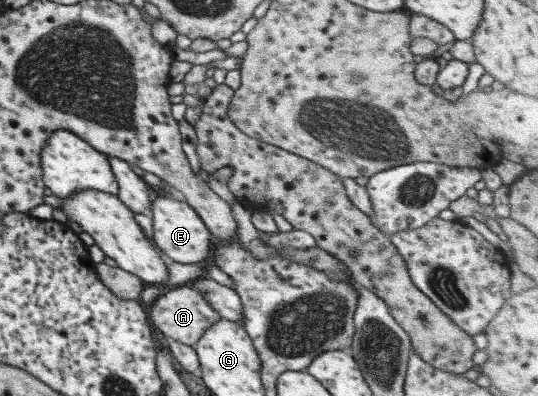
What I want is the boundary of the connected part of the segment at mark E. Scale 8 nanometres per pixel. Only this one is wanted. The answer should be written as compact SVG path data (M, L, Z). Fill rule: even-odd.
M158 192L155 199L150 201L149 212L153 226L153 244L163 256L167 255L179 264L195 264L210 255L215 240L197 213L185 201L173 200Z

